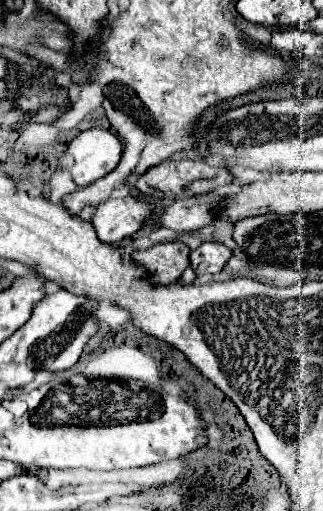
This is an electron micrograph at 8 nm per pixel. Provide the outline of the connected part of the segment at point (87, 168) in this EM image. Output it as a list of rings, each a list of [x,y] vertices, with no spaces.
[[[94,128],[80,132],[68,144],[66,154],[74,156],[74,166],[70,168],[72,180],[78,186],[88,186],[116,168],[122,156],[122,144],[108,130]]]

